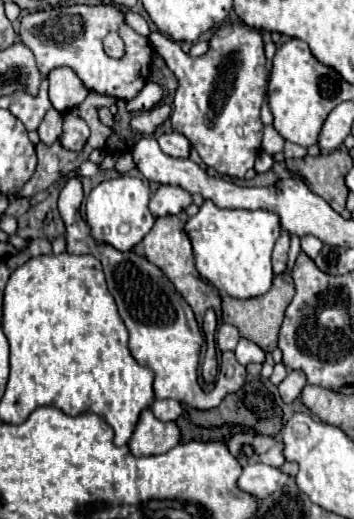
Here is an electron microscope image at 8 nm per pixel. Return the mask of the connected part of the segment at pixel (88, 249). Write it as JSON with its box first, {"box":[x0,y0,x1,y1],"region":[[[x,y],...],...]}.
{"box":[58,178,246,410],"region":[[[68,178],[58,198],[58,210],[66,224],[68,252],[92,254],[102,262],[108,290],[114,296],[118,312],[130,332],[130,352],[138,364],[148,366],[154,372],[154,398],[172,398],[196,410],[216,408],[226,394],[232,394],[242,388],[242,384],[246,382],[246,368],[236,360],[234,352],[222,352],[222,362],[214,388],[208,392],[202,390],[202,386],[198,384],[197,372],[200,363],[200,343],[204,342],[204,336],[192,309],[158,266],[154,266],[152,262],[148,262],[132,250],[120,252],[114,250],[110,244],[98,244],[92,238],[88,222],[80,216],[82,198],[84,192],[80,178]]]}

